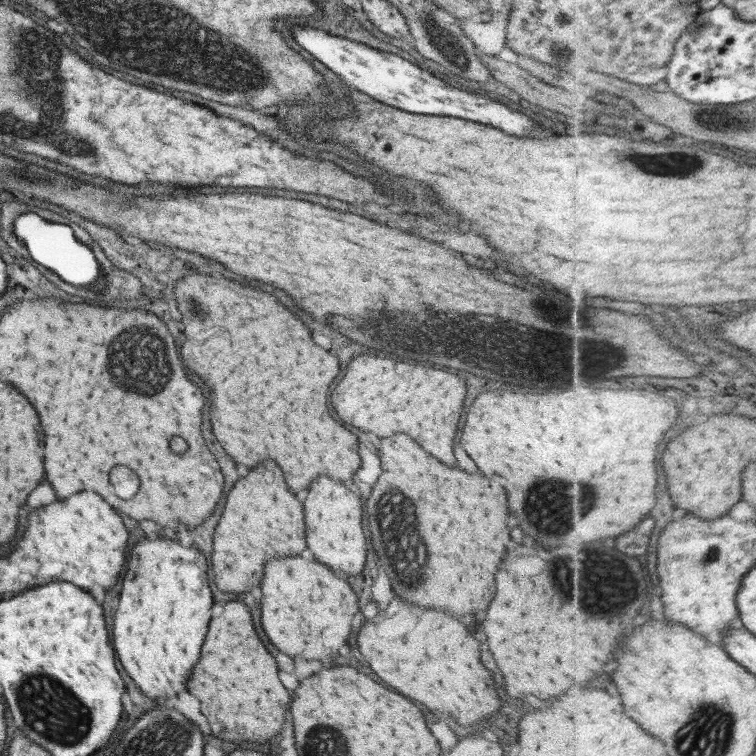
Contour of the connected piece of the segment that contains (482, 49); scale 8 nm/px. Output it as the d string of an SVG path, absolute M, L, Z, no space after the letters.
M494 13L489 22L474 22L467 18L460 19L460 27L464 34L472 41L479 54L488 54L490 56L498 56L506 47L506 27L509 22L509 16L506 16L506 22L502 22L502 16Z

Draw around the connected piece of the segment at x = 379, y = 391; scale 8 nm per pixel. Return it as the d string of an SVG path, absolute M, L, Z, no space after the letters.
M368 354L350 362L346 376L332 392L334 410L344 422L382 438L398 432L408 434L446 466L456 466L452 444L462 416L464 398L466 382L456 374Z

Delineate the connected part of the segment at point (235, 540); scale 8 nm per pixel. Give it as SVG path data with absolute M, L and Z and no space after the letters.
M274 462L260 464L254 472L234 484L226 498L222 518L214 530L212 574L216 586L222 592L250 592L252 588L261 586L265 560L302 554L306 550L304 532L302 504L288 490L280 468Z

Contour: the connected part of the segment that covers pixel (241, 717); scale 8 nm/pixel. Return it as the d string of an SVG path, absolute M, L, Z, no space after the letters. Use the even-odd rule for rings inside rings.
M228 602L224 606L224 614L220 618L212 618L200 662L192 676L194 678L188 682L190 694L202 702L202 714L208 718L216 738L264 744L282 732L290 694L282 686L276 660L264 648L258 632L254 630L250 612L242 602ZM240 726L246 728L246 734L236 734Z

